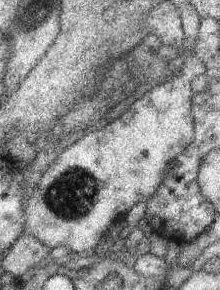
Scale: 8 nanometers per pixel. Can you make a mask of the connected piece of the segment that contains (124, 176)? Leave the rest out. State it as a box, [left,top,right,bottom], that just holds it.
[22,75,194,254]

